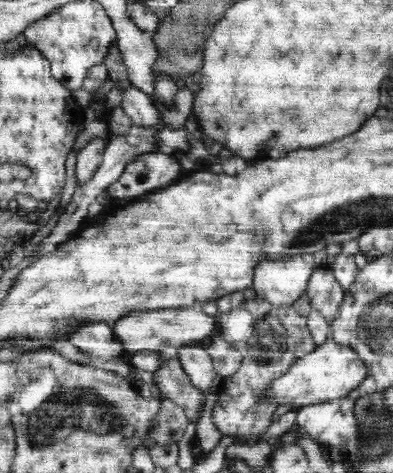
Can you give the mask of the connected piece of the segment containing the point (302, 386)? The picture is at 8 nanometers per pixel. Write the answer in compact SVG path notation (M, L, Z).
M329 339L325 344L315 347L313 352L307 353L302 359L299 359L287 374L280 377L279 380L275 380L275 384L270 385L269 395L271 400L278 400L279 404L291 404L291 406L295 406L295 410L298 410L301 407L347 397L351 390L360 388L363 380L367 380L369 375L370 370L367 369L365 360L358 356L353 348L345 347Z

